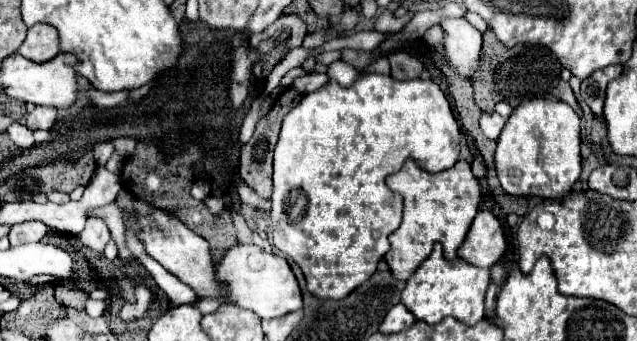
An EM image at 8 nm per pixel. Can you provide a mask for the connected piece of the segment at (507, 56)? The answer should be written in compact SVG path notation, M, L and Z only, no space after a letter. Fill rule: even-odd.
M486 30L480 52L480 70L474 74L472 80L474 100L482 112L494 112L496 102L506 102L516 108L524 100L546 98L560 82L560 70L562 66L550 52L550 48L540 44L518 44L514 48L504 48L494 32Z

